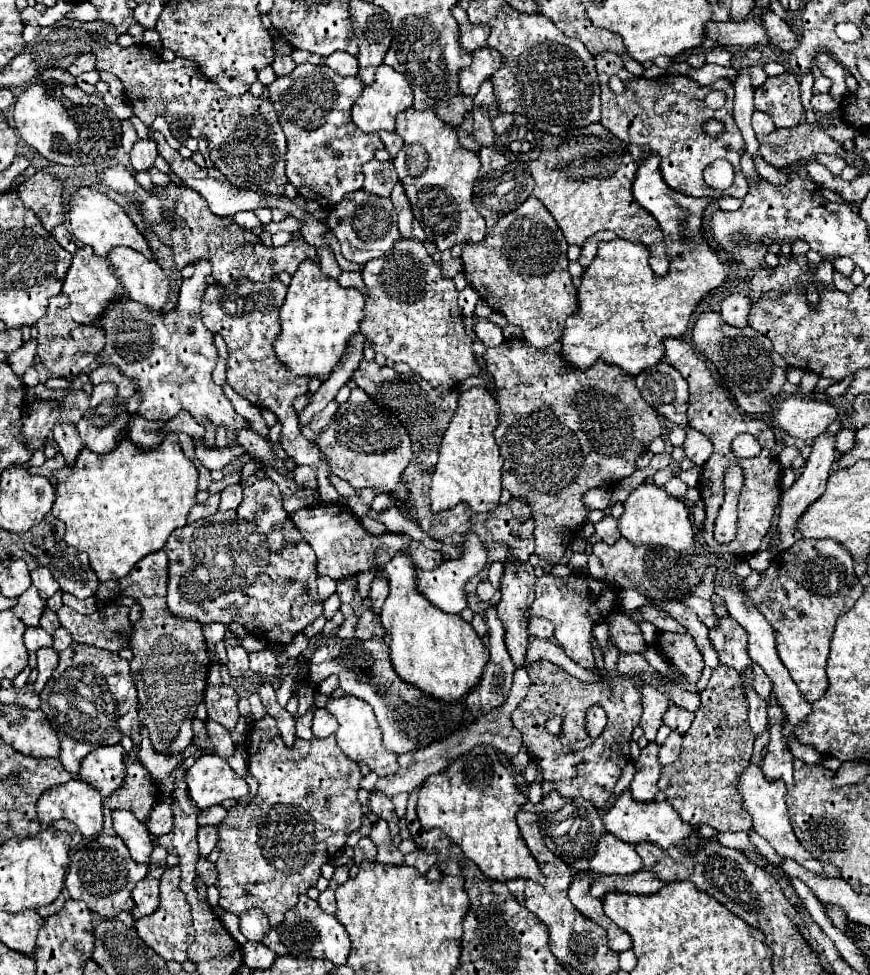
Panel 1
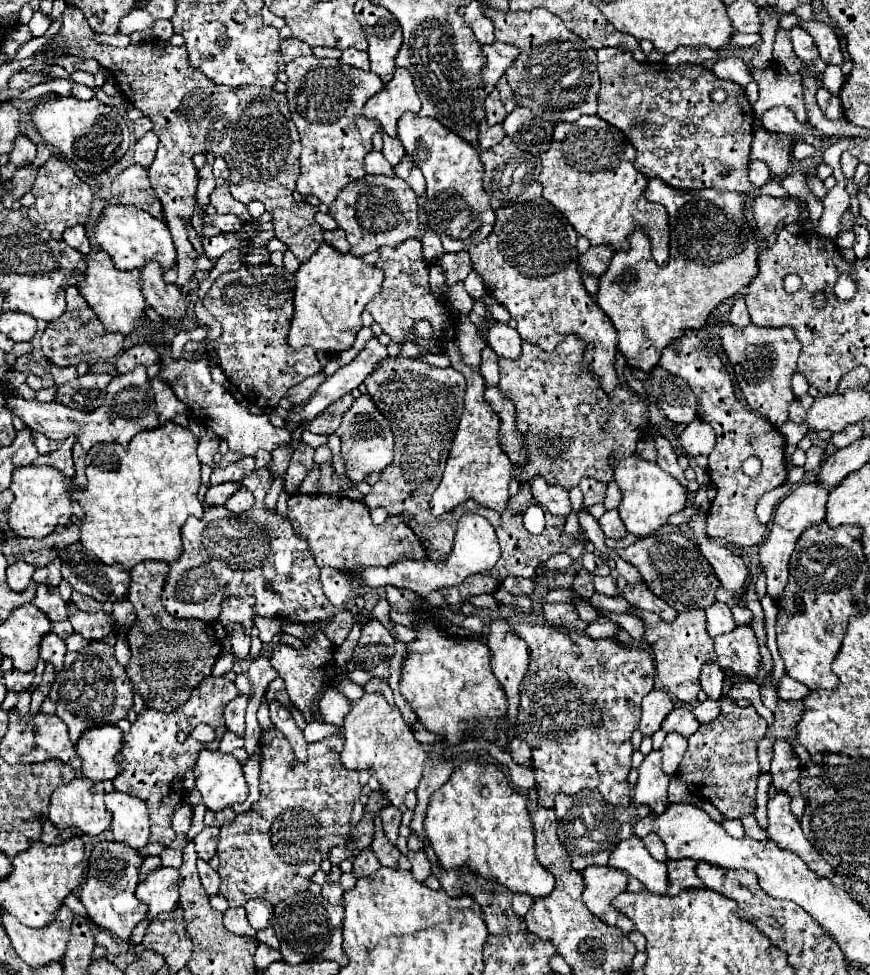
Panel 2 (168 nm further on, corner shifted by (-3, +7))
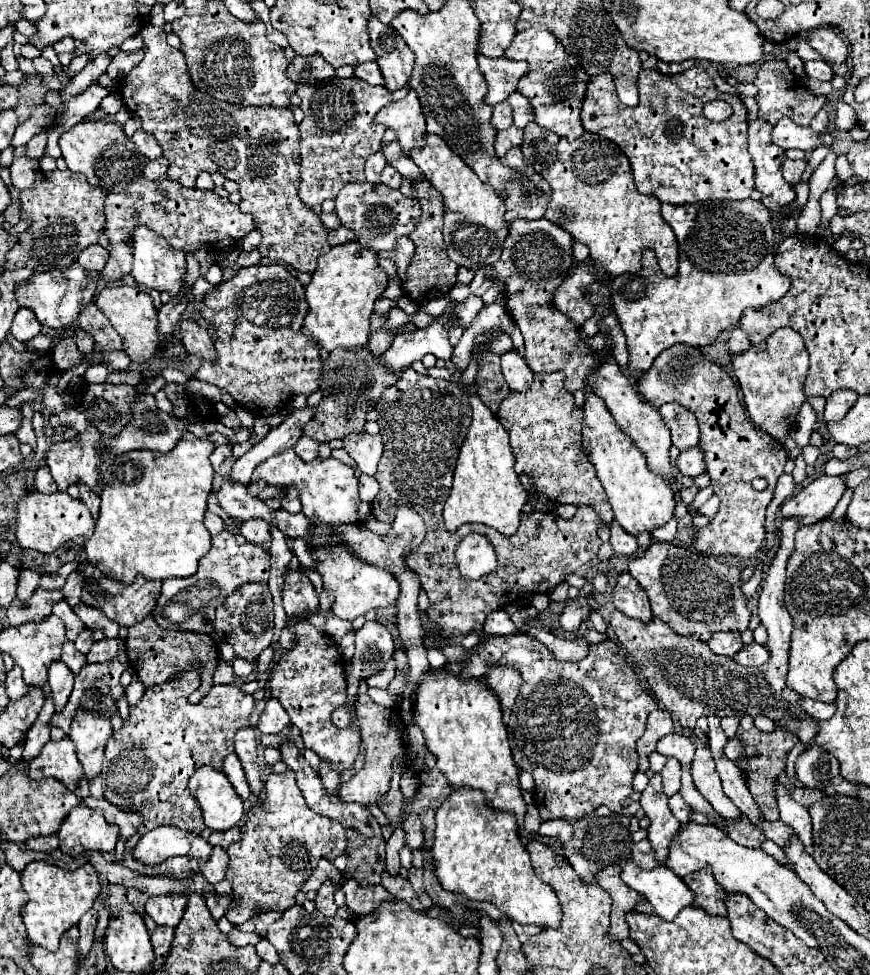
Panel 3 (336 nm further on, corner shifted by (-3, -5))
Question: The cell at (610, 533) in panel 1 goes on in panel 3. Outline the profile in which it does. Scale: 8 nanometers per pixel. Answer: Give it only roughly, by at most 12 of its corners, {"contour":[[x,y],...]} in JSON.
{"contour":[[616,520],[610,524],[610,544],[616,554],[634,554],[636,538]]}

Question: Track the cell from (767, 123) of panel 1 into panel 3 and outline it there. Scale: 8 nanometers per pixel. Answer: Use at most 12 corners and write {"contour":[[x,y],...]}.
{"contour":[[782,118],[772,142],[784,150],[812,152],[820,134],[810,126]]}

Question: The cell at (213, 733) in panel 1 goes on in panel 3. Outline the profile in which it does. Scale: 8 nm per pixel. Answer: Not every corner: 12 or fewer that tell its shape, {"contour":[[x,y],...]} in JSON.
{"contour":[[228,754],[222,772],[246,800],[250,786],[236,754]]}

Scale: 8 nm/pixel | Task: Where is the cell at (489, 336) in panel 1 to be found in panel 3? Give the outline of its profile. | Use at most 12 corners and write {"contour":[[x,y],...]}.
{"contour":[[516,348],[500,354],[510,390],[530,388],[534,374]]}

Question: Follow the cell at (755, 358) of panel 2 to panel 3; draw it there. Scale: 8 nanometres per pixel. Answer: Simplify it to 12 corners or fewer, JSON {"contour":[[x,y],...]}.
{"contour":[[780,328],[734,354],[754,424],[784,442],[800,406],[808,352]]}

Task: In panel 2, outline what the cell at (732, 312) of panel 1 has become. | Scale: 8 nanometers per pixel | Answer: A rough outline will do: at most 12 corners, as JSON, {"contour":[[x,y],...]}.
{"contour":[[742,298],[734,302],[728,322],[744,328],[750,324]]}

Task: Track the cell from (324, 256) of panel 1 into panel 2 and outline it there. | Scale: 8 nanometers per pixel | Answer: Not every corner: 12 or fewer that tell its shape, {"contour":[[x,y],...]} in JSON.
{"contour":[[324,232],[324,240],[344,254],[350,250],[346,232]]}

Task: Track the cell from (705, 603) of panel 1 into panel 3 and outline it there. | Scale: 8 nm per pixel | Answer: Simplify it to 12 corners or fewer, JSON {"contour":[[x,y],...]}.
{"contour":[[714,632],[708,646],[734,656],[742,648],[738,632]]}

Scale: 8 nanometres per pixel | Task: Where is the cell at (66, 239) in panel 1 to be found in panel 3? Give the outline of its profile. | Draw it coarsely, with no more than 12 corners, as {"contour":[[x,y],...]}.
{"contour":[[100,244],[84,248],[78,264],[86,270],[102,270],[108,250]]}

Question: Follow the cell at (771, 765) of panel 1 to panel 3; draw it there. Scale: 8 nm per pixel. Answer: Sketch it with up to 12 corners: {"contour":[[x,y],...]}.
{"contour":[[776,782],[780,820],[794,828],[812,854],[812,824],[806,806]]}

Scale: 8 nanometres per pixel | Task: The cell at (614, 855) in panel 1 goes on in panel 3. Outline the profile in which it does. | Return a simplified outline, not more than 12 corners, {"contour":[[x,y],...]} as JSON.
{"contour":[[634,860],[620,876],[664,920],[694,902],[690,888],[666,866],[646,872]]}

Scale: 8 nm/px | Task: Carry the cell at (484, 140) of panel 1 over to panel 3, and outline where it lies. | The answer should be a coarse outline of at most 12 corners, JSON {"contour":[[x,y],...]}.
{"contour":[[496,104],[490,122],[496,130],[512,126],[512,108]]}

